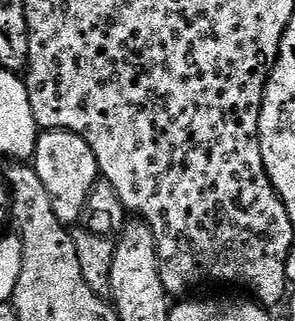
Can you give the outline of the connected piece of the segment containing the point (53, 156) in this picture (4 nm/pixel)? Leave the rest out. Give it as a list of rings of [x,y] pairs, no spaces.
[[[44,130],[36,137],[34,167],[38,178],[42,178],[42,186],[46,186],[50,194],[50,206],[54,206],[54,214],[58,214],[65,226],[75,225],[86,206],[86,198],[90,198],[90,190],[94,190],[96,181],[101,179],[94,150],[90,150],[81,136],[73,132]]]

